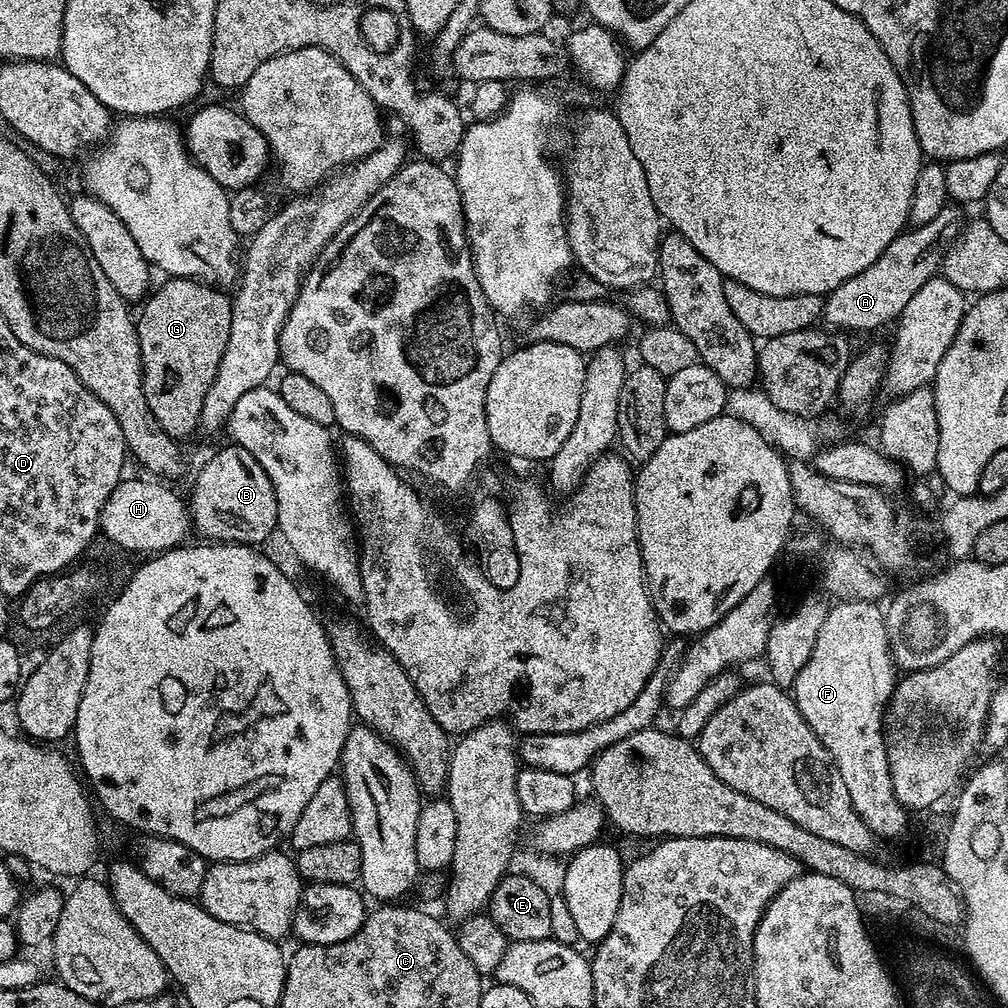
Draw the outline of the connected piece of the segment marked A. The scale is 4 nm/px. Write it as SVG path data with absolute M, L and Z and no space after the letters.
M946 206L938 214L938 218L925 224L917 224L900 233L886 250L862 274L854 274L846 282L842 282L833 292L827 293L824 302L823 323L832 330L843 330L845 333L872 332L883 324L891 325L900 319L902 310L906 310L906 302L918 294L918 289L926 286L930 278L940 271L940 262L949 244L959 235L962 226L961 209Z

